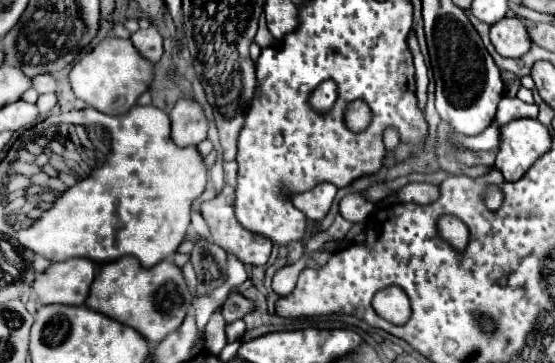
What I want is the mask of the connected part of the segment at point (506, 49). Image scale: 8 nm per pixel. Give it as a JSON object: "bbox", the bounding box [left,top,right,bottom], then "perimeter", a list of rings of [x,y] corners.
{"bbox":[490,16,532,58],"perimeter":[[[506,16],[500,22],[496,22],[490,28],[490,40],[498,54],[508,58],[520,58],[532,46],[528,28],[518,16]]]}

